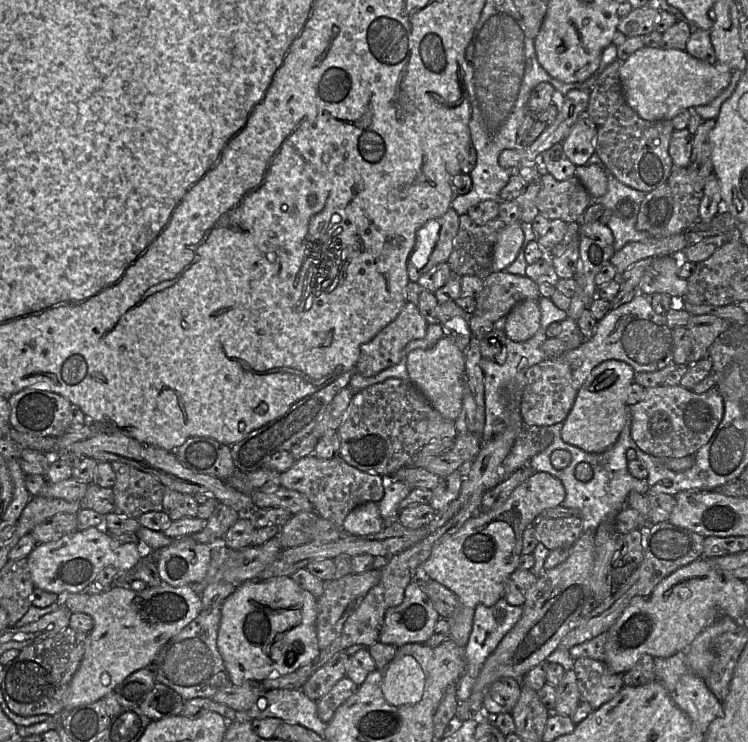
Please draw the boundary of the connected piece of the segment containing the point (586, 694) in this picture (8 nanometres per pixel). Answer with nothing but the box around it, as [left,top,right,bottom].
[574,657,623,710]

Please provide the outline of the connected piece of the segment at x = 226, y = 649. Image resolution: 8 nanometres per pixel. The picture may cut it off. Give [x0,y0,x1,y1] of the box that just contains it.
[217,577,320,684]

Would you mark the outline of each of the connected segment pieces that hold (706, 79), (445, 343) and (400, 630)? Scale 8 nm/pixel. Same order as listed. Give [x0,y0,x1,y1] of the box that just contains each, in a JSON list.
[[620,47,732,121],[407,336,466,421],[378,578,439,648]]

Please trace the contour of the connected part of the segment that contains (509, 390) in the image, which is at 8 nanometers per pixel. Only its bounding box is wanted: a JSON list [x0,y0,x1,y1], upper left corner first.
[480,296,568,440]

